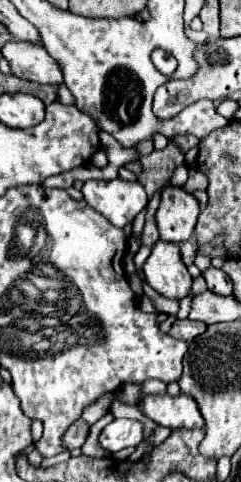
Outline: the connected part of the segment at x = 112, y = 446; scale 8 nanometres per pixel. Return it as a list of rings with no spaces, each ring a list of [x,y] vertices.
[[[128,418],[112,420],[100,434],[100,444],[106,452],[118,452],[122,448],[138,446],[142,440],[144,440],[144,424]]]

